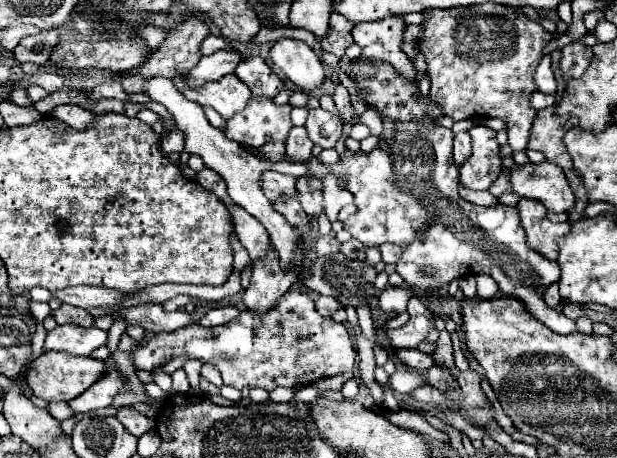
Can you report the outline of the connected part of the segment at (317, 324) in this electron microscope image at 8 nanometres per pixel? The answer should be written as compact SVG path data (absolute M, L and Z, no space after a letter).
M290 290L282 298L278 298L278 306L274 306L274 310L268 310L266 314L250 314L250 310L244 310L238 314L238 318L234 318L234 322L228 322L224 326L206 328L200 324L190 324L184 326L182 330L166 334L148 334L148 342L144 342L142 348L138 348L132 354L134 354L134 364L140 370L152 370L154 366L164 366L170 358L182 356L186 360L200 360L202 364L216 366L228 386L234 386L238 390L264 388L268 392L278 386L292 388L298 384L312 384L320 378L354 372L358 356L346 326L314 312L314 300L308 294L296 290Z

